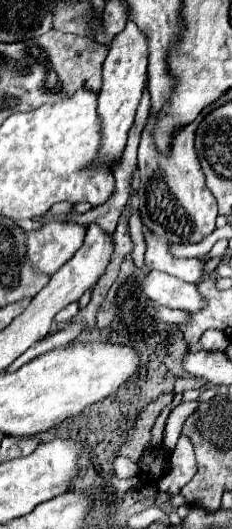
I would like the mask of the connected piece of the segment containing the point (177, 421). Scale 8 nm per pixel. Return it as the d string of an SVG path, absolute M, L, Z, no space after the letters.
M197 400L179 404L169 415L163 434L163 447L167 452L172 452L181 435L186 419L197 409Z

